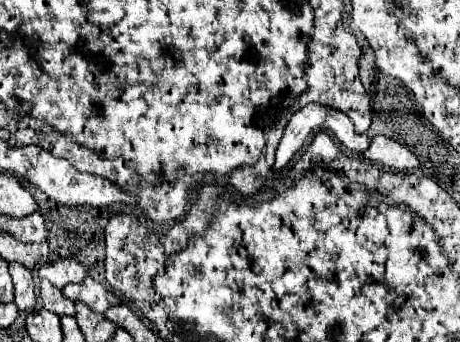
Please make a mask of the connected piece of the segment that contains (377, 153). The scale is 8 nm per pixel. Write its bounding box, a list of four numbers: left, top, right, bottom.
[364,134,418,170]

